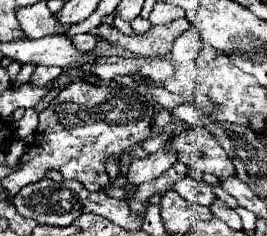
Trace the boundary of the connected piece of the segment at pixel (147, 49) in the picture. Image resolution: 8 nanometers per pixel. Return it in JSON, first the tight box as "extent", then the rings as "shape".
{"extent":[97,18,189,56],"shape":[[[179,18],[179,20],[169,22],[169,26],[151,26],[143,34],[125,36],[117,30],[117,26],[101,22],[97,26],[97,34],[99,38],[107,40],[111,46],[121,48],[135,56],[165,56],[171,50],[173,40],[179,34],[183,34],[187,28],[189,28],[189,20]]]}

